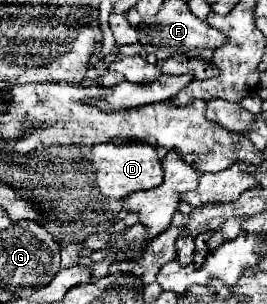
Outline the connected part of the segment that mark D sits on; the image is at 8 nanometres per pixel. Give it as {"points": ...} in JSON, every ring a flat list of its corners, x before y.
{"points":[[126,140,124,144,116,146,116,144,103,144,104,147,94,150,94,166,96,166,96,182,100,186,100,192,108,198,124,198,132,192,138,190,150,190,162,184,162,162,156,156,156,150,152,150,152,146,148,146,142,140]]}

